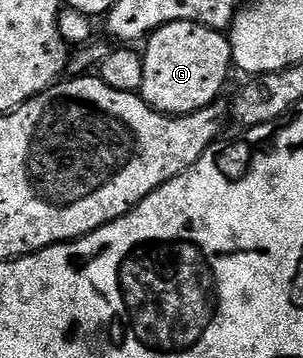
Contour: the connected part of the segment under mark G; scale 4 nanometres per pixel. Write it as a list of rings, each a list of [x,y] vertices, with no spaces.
[[[170,22],[154,31],[146,39],[147,50],[142,51],[145,80],[141,97],[148,106],[161,114],[178,116],[192,114],[211,105],[220,97],[223,85],[227,82],[227,73],[232,73],[231,40],[224,31],[202,26],[200,22]]]

